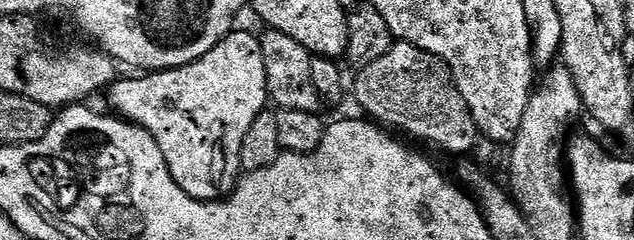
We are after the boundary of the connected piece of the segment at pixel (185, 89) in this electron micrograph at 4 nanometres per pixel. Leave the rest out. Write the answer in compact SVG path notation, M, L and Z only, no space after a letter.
M232 30L216 47L209 49L205 57L189 65L143 73L140 79L120 78L109 88L110 110L126 122L144 127L153 136L157 145L161 145L171 176L182 191L194 199L203 195L223 195L227 187L235 187L239 182L243 171L241 147L245 145L245 133L249 133L249 125L257 121L269 103L263 44L256 36L254 39L249 32L239 30Z

